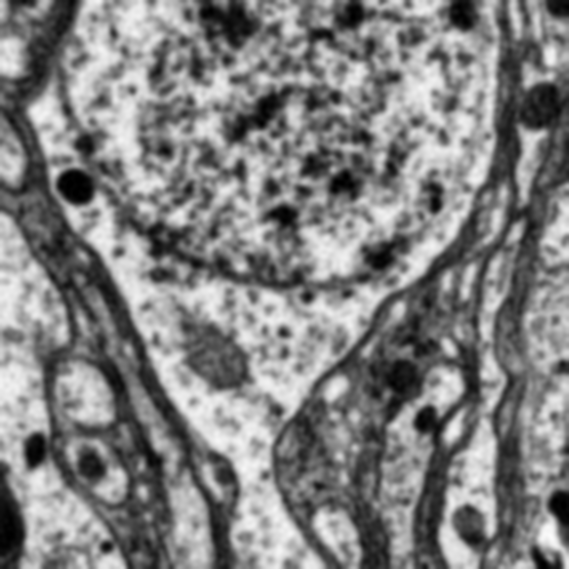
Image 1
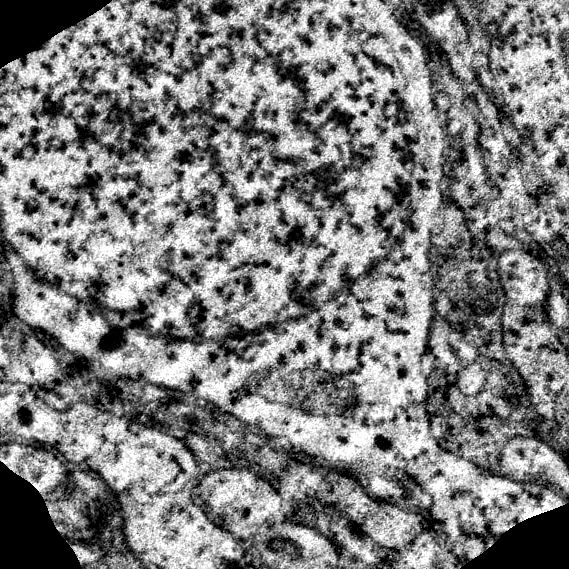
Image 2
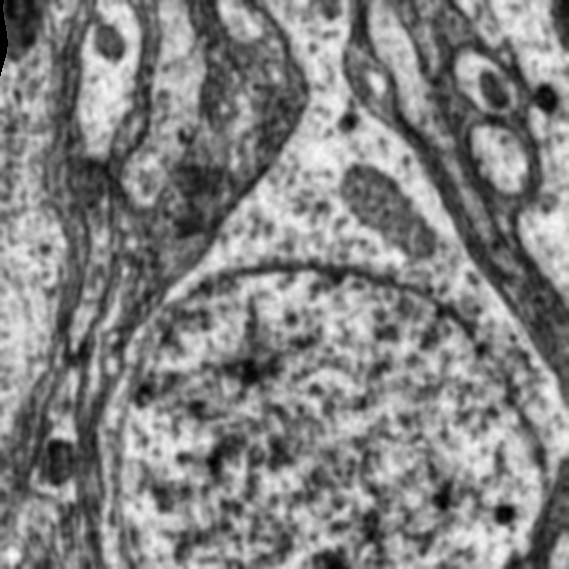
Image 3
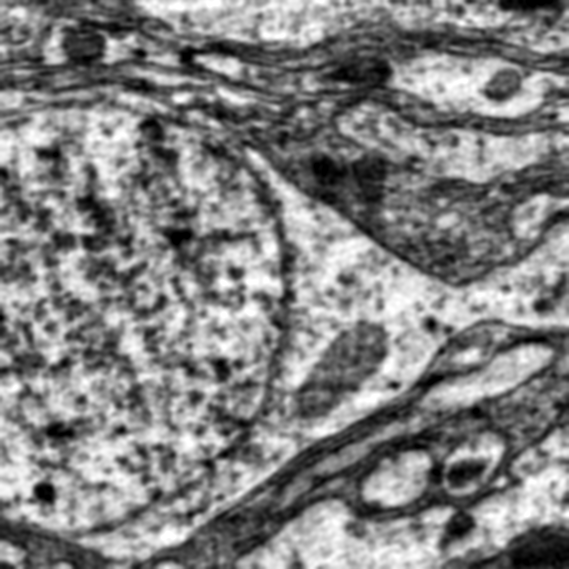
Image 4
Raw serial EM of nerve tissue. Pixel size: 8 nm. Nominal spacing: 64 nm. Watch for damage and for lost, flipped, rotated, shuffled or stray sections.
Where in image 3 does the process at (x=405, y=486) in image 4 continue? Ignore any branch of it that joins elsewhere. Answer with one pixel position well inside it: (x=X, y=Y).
(x=496, y=150)

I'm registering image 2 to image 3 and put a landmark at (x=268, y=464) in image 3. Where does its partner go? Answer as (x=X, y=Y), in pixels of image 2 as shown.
(x=255, y=111)

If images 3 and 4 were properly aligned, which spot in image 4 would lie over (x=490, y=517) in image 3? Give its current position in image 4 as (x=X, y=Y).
(x=40, y=479)

